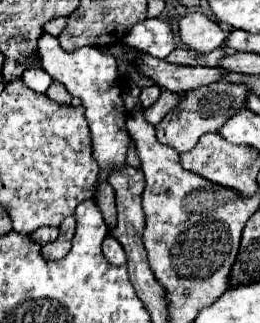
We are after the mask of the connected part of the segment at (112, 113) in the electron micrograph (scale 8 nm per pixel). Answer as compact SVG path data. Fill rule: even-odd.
M43 33L43 37L39 39L39 59L43 69L55 81L63 83L73 97L79 97L81 105L85 107L85 117L89 121L93 137L93 159L99 163L99 179L95 183L97 191L97 185L101 181L107 181L109 173L117 165L127 163L127 151L131 149L133 143L125 127L127 109L123 103L123 81L117 69L117 61L115 57L111 57L105 51L99 51L97 47L83 47L75 53L67 53L59 47L59 39L49 33Z

